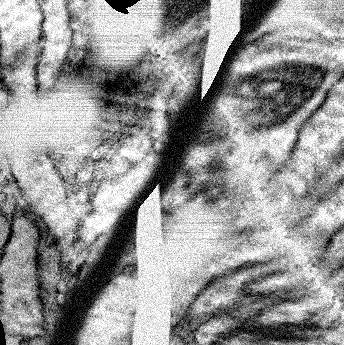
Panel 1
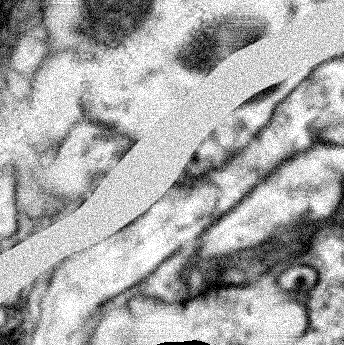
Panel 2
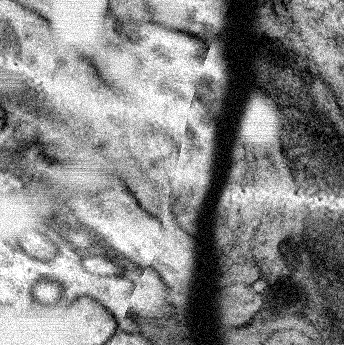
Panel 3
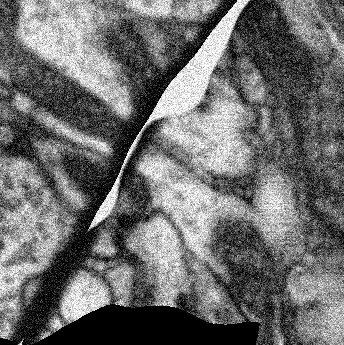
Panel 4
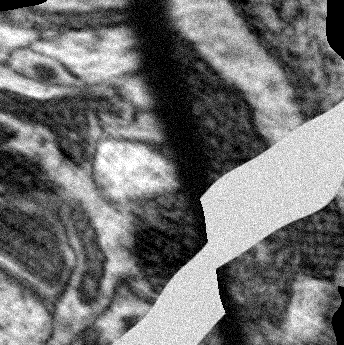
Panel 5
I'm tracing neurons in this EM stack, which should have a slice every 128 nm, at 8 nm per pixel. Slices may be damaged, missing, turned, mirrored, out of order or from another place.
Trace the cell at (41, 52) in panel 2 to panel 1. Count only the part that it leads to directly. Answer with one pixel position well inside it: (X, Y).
(137, 145)

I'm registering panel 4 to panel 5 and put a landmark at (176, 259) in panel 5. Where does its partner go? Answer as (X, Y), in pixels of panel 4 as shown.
(218, 222)

